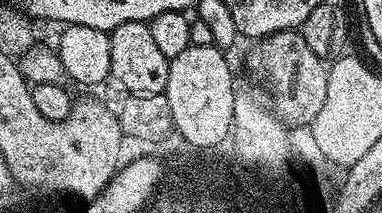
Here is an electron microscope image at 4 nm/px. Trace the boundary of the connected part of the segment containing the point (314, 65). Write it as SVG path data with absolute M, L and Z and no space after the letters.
M299 30L275 32L272 36L256 39L252 44L255 45L247 52L247 68L267 87L266 95L275 115L287 126L310 126L325 103L329 85L328 61L309 50L309 42L305 42Z

